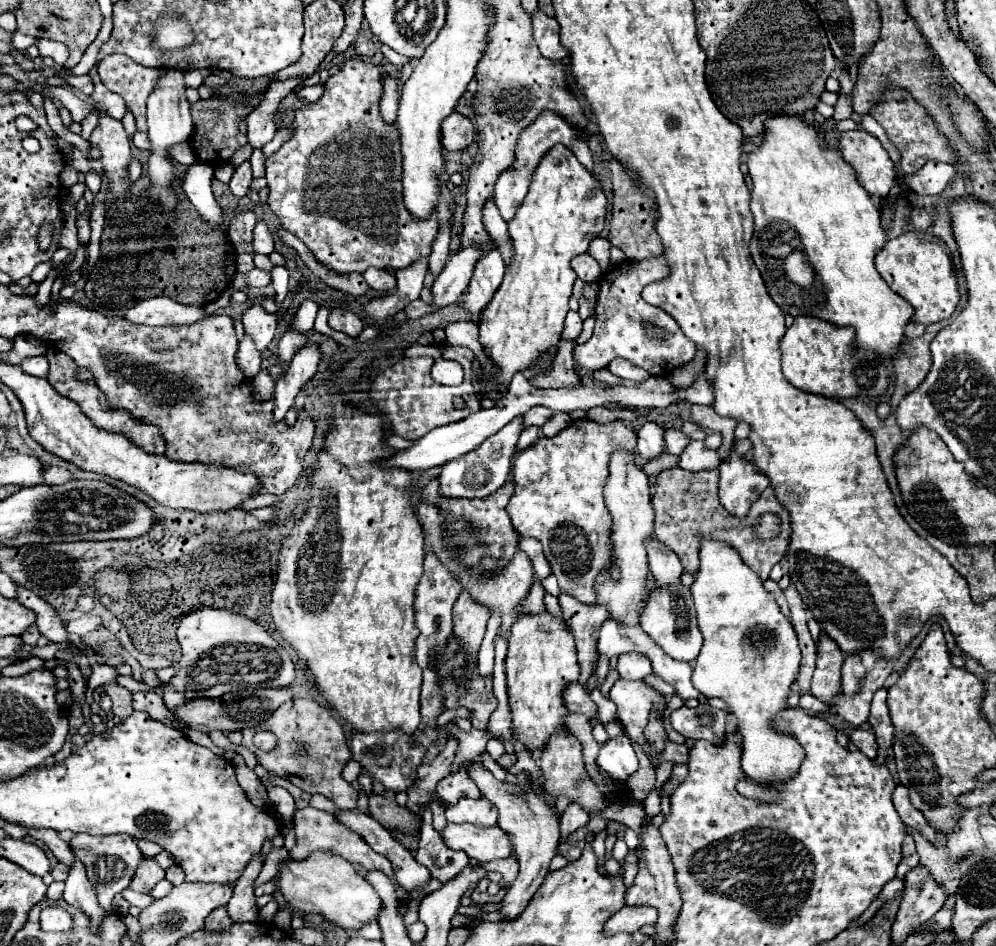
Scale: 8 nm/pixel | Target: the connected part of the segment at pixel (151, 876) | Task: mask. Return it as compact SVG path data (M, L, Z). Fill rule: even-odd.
M144 858L140 862L140 868L136 868L134 876L132 876L132 884L130 888L134 888L136 892L148 894L148 890L154 888L156 882L160 882L164 878L164 870L160 868L160 864L152 858Z

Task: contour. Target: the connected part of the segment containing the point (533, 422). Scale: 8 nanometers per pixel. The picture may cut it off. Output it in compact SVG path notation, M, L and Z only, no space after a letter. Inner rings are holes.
M536 406L536 408L530 408L526 414L524 414L524 428L530 428L530 426L542 426L550 420L554 412L548 410L548 408L542 408L542 406Z

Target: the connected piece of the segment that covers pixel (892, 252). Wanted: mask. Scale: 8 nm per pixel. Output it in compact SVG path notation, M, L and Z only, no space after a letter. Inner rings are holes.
M916 232L900 234L898 238L892 238L884 244L884 248L876 254L874 264L880 276L888 280L888 286L914 306L912 322L928 326L946 320L954 314L960 296L952 260L944 244L930 244L930 242L918 244Z

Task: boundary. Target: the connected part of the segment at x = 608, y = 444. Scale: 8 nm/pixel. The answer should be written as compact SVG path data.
M576 420L572 422L568 428L564 428L560 434L556 434L554 438L540 438L534 446L522 450L514 462L512 462L512 482L514 482L514 494L512 494L512 500L508 502L508 516L512 520L512 526L514 530L520 534L520 536L530 536L530 538L536 538L542 546L544 546L544 556L552 568L552 574L558 578L558 584L562 590L566 590L570 596L574 596L576 600L580 600L582 604L596 604L596 592L594 592L594 586L596 586L596 576L600 576L600 572L604 572L604 564L608 564L608 528L612 526L612 516L604 504L604 496L602 496L602 488L606 484L606 478L608 478L608 464L610 464L610 454L614 448L628 448L628 450L634 450L636 448L636 432L630 430L628 426L624 426L620 420L616 422L610 422L610 424L598 424L598 422L592 422L592 420Z

